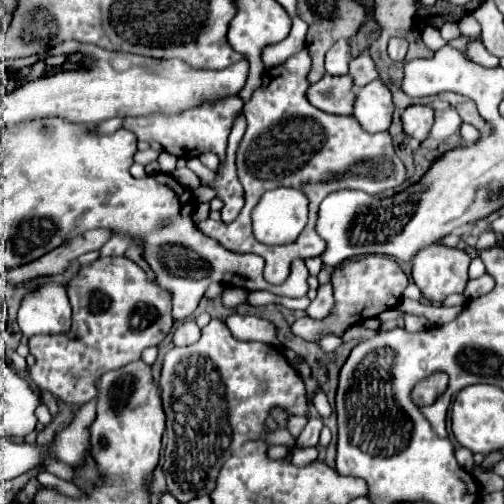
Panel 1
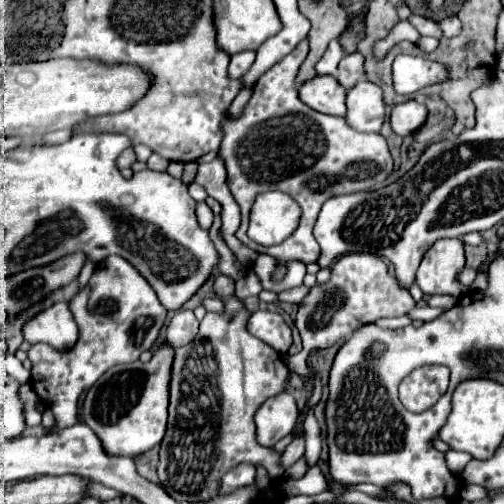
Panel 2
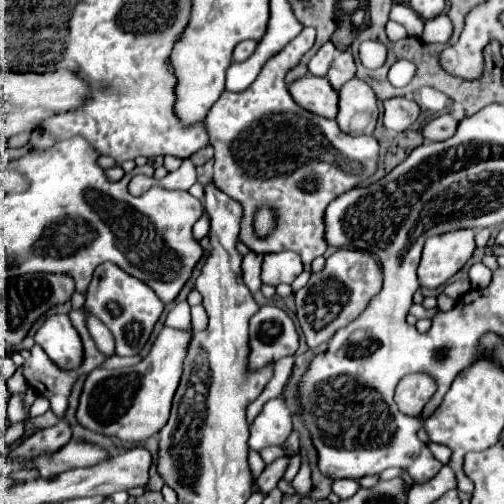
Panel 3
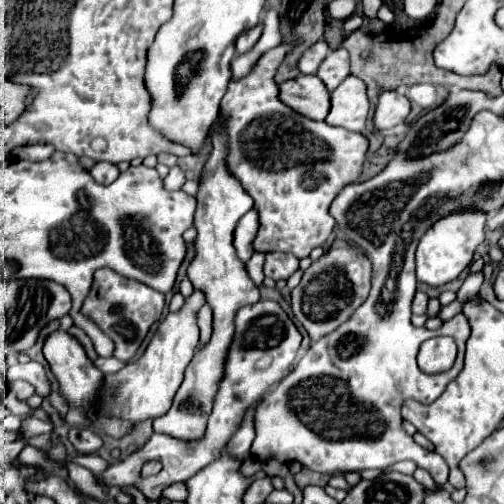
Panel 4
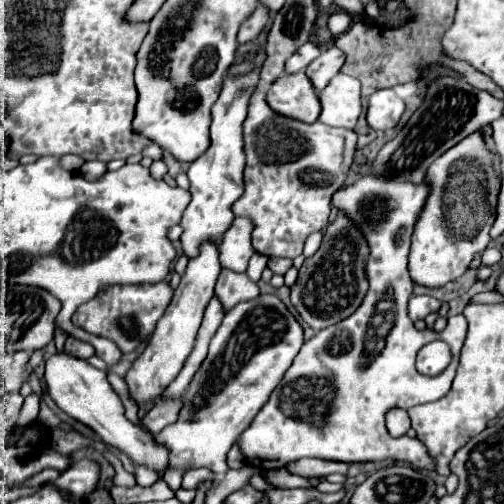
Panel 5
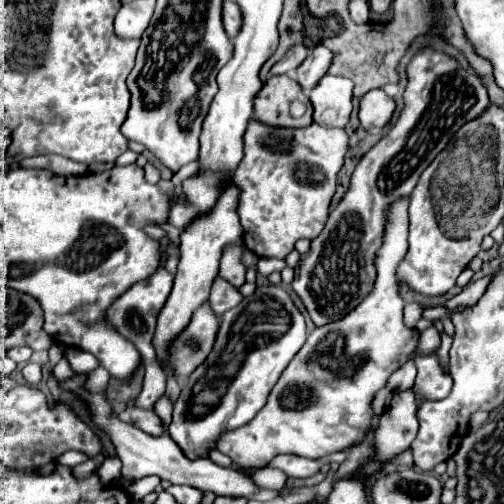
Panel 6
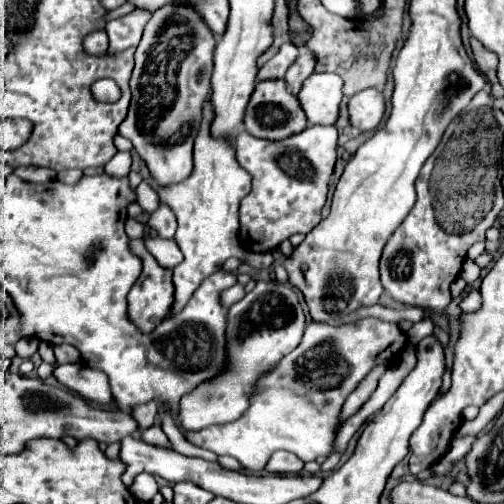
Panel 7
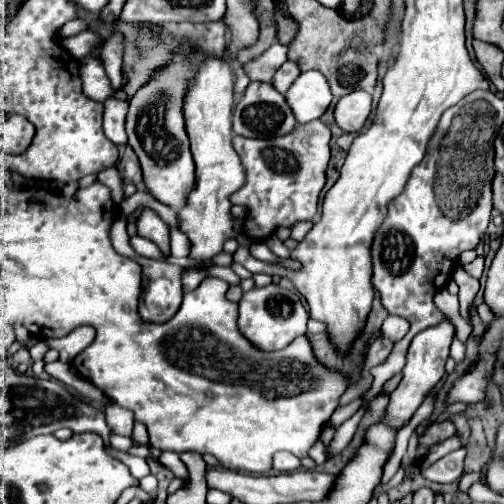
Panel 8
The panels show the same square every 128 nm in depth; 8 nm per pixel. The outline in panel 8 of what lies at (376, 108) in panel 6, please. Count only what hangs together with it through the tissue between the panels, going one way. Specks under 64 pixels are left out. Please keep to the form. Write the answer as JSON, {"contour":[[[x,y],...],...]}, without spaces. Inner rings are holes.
{"contour":[[[356,90],[356,92],[350,92],[348,96],[340,98],[340,102],[334,110],[334,118],[336,118],[336,124],[344,132],[360,132],[370,116],[370,112],[372,112],[370,92]]]}

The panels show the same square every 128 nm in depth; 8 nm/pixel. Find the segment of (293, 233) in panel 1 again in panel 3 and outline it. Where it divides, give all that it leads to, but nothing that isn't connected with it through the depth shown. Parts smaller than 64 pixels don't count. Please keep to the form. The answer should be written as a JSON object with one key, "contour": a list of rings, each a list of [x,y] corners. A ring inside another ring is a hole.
{"contour":[[[260,206],[254,216],[254,232],[258,236],[268,236],[272,232],[272,228],[276,228],[274,210],[270,210],[268,206]]]}

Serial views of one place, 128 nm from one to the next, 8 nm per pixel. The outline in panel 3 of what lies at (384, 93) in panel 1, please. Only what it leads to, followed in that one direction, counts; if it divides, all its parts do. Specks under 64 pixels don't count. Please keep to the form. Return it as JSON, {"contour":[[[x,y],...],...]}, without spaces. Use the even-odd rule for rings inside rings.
{"contour":[[[352,78],[340,88],[338,126],[346,134],[372,134],[378,120],[378,106],[374,90],[360,78]]]}

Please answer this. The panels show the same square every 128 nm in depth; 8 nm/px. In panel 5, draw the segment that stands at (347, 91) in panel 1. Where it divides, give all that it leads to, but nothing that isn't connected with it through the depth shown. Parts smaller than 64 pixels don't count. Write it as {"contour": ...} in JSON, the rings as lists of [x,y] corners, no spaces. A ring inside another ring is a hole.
{"contour":[[[304,72],[280,76],[280,80],[270,86],[266,100],[278,114],[302,122],[316,122],[322,112],[320,92],[312,88]]]}

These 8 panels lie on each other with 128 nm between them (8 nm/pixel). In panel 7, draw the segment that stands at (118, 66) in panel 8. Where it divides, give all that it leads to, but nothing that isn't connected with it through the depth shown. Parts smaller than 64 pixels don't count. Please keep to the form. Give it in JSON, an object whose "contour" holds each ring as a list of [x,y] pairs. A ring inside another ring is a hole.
{"contour":[[[132,10],[130,14],[124,14],[116,20],[110,20],[106,26],[108,38],[110,38],[110,48],[108,52],[122,52],[124,48],[132,48],[138,46],[140,38],[142,38],[142,30],[146,26],[146,22],[150,20],[150,12],[148,10]]]}

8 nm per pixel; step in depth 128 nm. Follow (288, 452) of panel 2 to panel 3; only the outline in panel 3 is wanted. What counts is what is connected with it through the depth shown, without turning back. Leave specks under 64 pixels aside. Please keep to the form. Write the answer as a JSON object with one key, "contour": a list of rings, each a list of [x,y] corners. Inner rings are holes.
{"contour":[[[282,456],[282,458],[274,460],[272,464],[268,464],[268,466],[264,468],[264,472],[260,474],[260,478],[256,480],[258,490],[260,490],[262,494],[268,494],[272,488],[276,488],[278,480],[284,476],[288,464],[290,464],[290,456]]]}

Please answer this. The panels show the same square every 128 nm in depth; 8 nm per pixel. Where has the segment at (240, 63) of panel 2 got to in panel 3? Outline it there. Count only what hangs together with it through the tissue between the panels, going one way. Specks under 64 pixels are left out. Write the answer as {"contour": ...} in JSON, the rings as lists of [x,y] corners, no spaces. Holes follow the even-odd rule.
{"contour":[[[244,40],[244,42],[240,42],[240,44],[234,48],[234,62],[244,62],[244,60],[248,60],[248,58],[252,56],[254,48],[256,48],[256,42],[254,42],[254,40]]]}

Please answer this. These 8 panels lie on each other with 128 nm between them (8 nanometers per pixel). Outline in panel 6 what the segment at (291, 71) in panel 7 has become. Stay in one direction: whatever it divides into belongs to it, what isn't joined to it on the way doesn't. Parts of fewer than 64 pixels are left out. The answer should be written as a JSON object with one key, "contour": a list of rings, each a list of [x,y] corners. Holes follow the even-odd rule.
{"contour":[[[318,44],[314,48],[314,54],[308,56],[298,66],[298,70],[294,72],[294,78],[298,80],[304,92],[310,92],[320,82],[320,78],[328,72],[330,64],[332,64],[332,52],[328,52],[328,48],[324,48],[322,44]]]}

